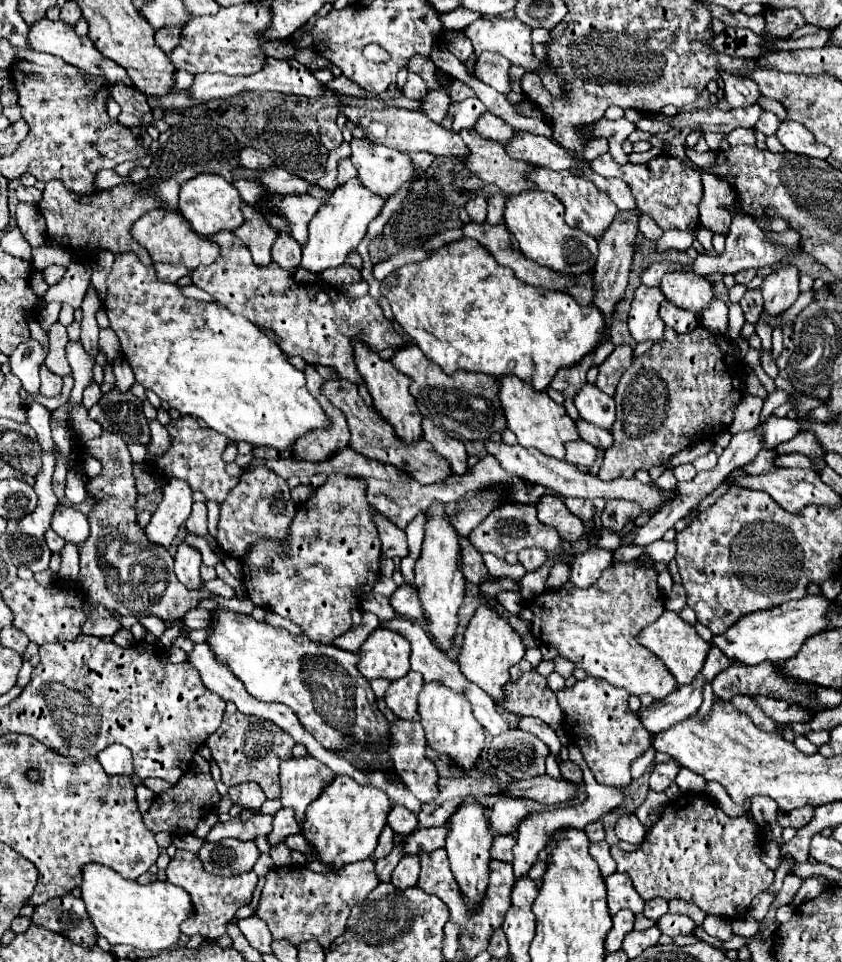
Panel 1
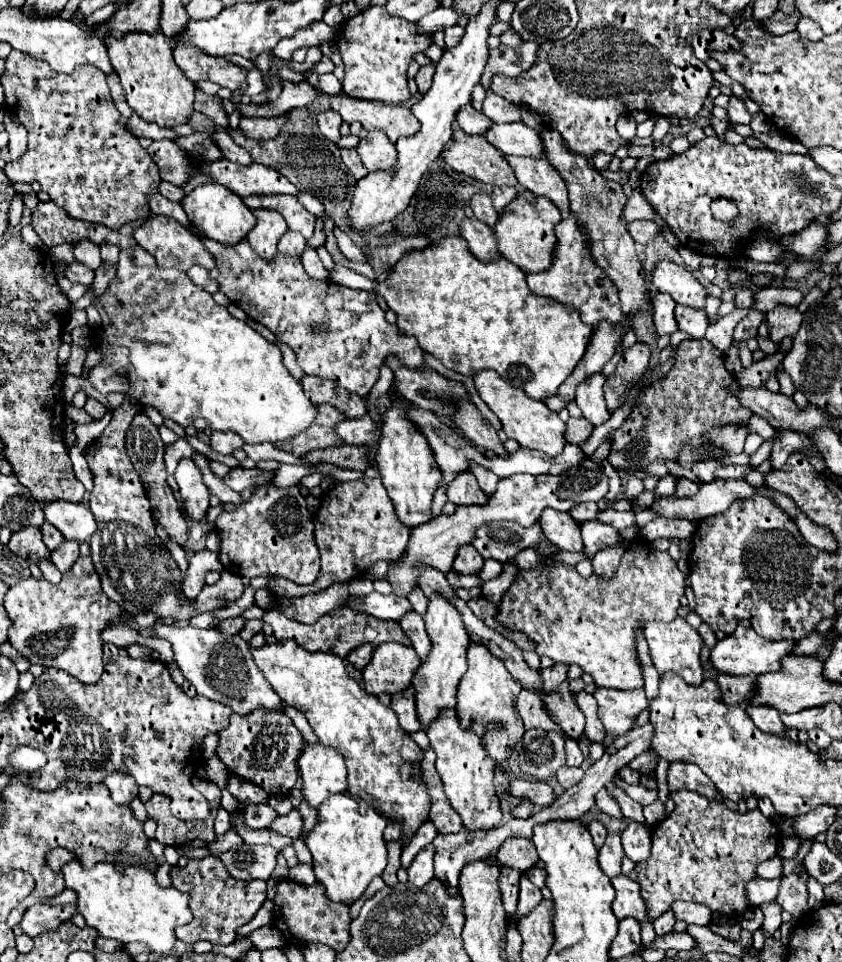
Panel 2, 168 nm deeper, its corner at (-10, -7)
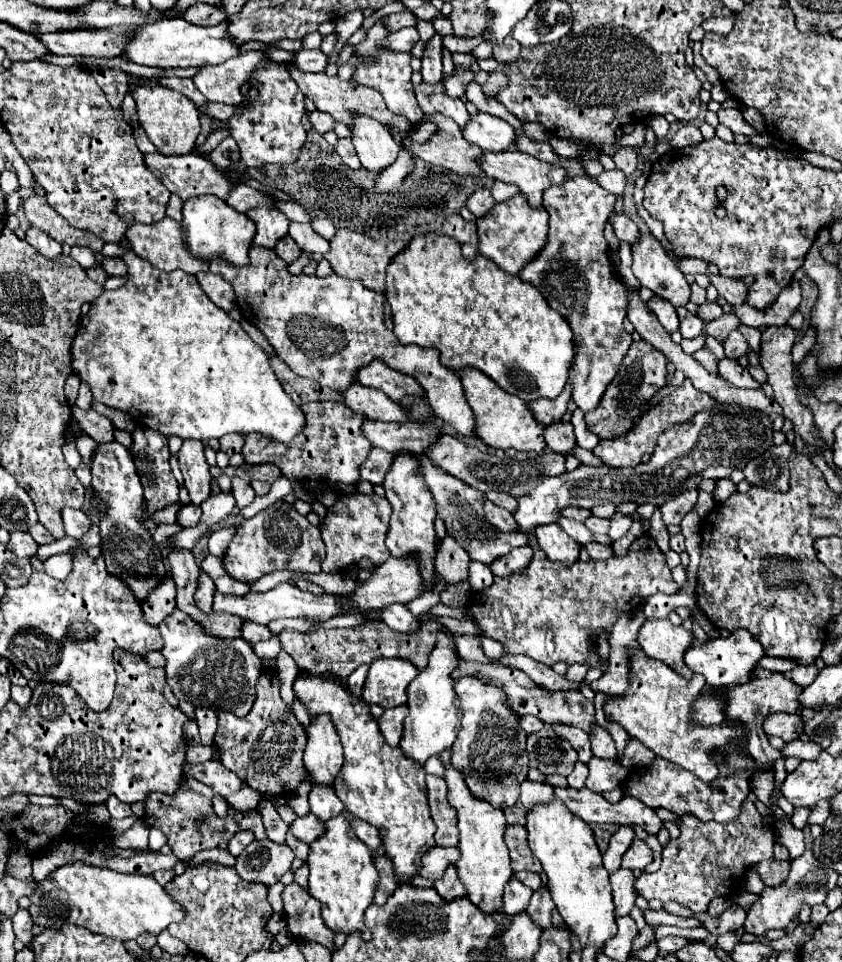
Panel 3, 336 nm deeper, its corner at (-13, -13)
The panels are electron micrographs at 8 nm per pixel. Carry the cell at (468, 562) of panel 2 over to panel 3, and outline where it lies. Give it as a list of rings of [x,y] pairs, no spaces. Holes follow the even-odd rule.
[[[447,535],[441,539],[437,547],[437,557],[435,557],[435,571],[447,581],[447,583],[459,583],[467,579],[467,565],[469,565],[469,555],[459,547],[459,543]]]

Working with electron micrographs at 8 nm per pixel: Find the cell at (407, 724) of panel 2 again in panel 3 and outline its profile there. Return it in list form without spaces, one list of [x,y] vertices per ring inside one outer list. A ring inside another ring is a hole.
[[[399,705],[399,707],[391,707],[385,709],[383,715],[377,719],[379,729],[387,741],[387,745],[397,747],[401,741],[401,731],[403,731],[403,719],[407,717],[407,707]]]

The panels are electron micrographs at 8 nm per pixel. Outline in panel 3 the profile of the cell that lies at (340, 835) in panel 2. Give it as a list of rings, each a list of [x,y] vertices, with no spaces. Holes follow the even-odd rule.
[[[343,815],[329,819],[327,833],[311,843],[309,851],[309,885],[307,891],[321,903],[321,915],[325,925],[333,933],[353,935],[359,933],[363,941],[371,939],[371,931],[363,925],[363,911],[373,903],[377,889],[377,871],[373,867],[371,849],[357,839]]]

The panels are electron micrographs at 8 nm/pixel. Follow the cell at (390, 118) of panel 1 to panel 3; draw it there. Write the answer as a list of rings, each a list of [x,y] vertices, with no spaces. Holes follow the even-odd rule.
[[[287,67],[287,71],[295,79],[299,89],[303,91],[303,95],[309,97],[317,105],[319,111],[329,113],[335,121],[341,121],[341,123],[349,125],[351,117],[355,113],[363,113],[363,115],[369,115],[371,119],[375,119],[375,121],[379,121],[379,123],[383,123],[387,127],[397,127],[399,131],[409,131],[411,129],[409,119],[391,113],[385,107],[383,97],[375,89],[371,89],[371,87],[365,87],[365,85],[359,85],[359,83],[351,83],[351,81],[341,81],[337,75],[335,77],[327,77],[325,73],[303,73],[297,67]]]

